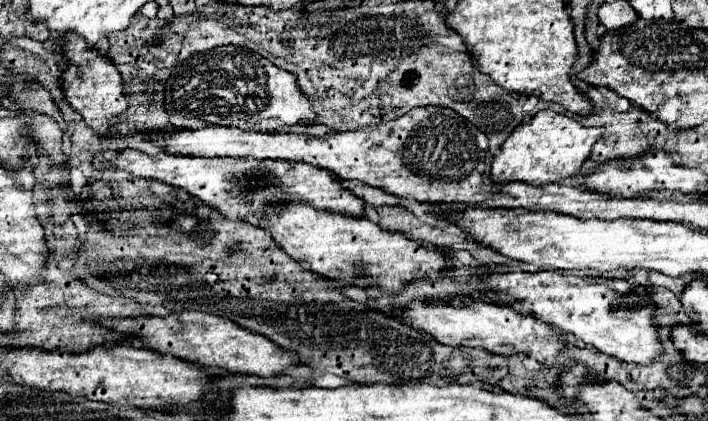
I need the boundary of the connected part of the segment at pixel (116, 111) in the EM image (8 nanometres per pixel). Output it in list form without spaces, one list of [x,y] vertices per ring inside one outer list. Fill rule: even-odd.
[[[72,37],[72,41],[68,41],[68,45],[64,45],[64,57],[70,63],[68,69],[62,73],[62,87],[64,87],[64,95],[66,101],[72,105],[72,109],[76,109],[82,119],[86,121],[86,125],[100,137],[112,137],[112,119],[116,119],[118,115],[126,113],[128,109],[128,101],[124,95],[124,87],[122,87],[122,75],[118,73],[118,69],[110,63],[108,57],[98,55],[96,49],[84,49],[84,41],[80,41],[80,37]]]

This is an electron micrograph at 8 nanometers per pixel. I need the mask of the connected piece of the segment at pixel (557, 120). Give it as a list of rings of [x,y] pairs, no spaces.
[[[538,111],[530,123],[518,125],[504,141],[500,153],[492,161],[492,181],[498,185],[510,181],[524,181],[532,185],[560,183],[580,171],[582,163],[590,157],[592,145],[600,139],[602,133],[602,127],[584,127],[572,117],[560,115],[556,111]]]

